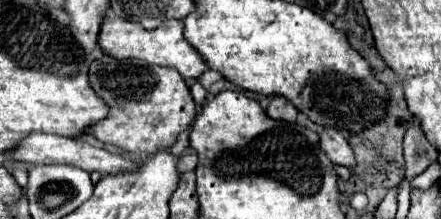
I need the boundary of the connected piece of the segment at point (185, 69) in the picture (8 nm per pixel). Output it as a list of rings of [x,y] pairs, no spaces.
[[[105,17],[103,25],[101,25],[101,33],[99,33],[99,45],[103,47],[103,51],[115,59],[141,59],[145,63],[153,63],[153,65],[163,65],[163,67],[173,67],[177,69],[183,77],[195,77],[199,79],[205,71],[209,71],[209,65],[205,65],[203,57],[197,53],[197,49],[193,49],[193,45],[187,43],[187,39],[183,37],[183,21],[179,19],[169,19],[163,21],[163,25],[159,25],[153,31],[143,29],[139,23],[131,23],[119,17]]]

